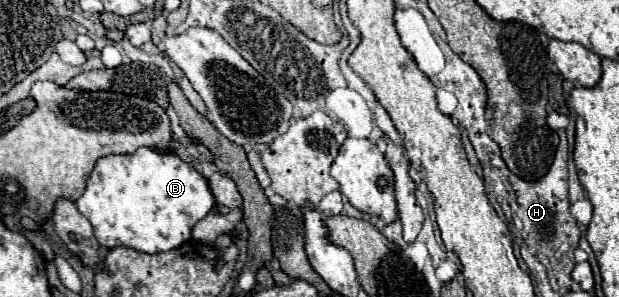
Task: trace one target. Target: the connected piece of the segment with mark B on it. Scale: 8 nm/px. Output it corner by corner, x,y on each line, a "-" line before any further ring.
140,147
132,155
98,159
76,207
92,223
102,247
130,247
154,255
190,241
192,227
210,213
214,203
208,183
190,163
174,153

